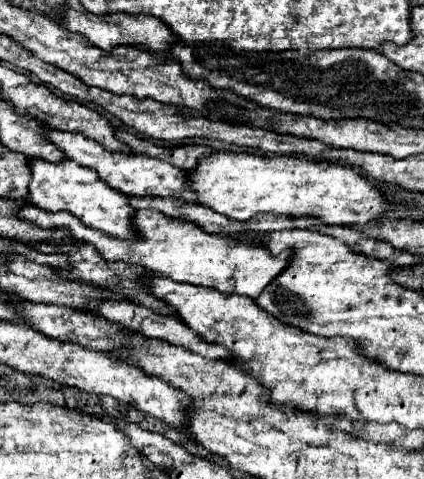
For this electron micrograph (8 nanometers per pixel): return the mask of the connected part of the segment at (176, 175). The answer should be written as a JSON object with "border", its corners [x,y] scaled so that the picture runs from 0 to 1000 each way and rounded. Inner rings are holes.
{"border":[[[104,267],[104,288],[113,296],[123,296],[127,305],[137,305],[156,330],[184,338],[189,347],[217,351],[231,359],[231,372],[245,376],[259,392],[297,405],[297,409],[406,409],[406,413],[425,413],[434,422],[462,422],[462,405],[448,405],[448,397],[434,388],[434,372],[439,359],[429,359],[425,351],[382,338],[373,330],[354,330],[354,326],[335,326],[335,322],[288,322],[288,317],[264,317],[250,313],[241,301],[222,296],[217,288],[203,288],[193,280],[175,280],[175,276],[146,276],[146,271],[127,271],[127,267]]]}

